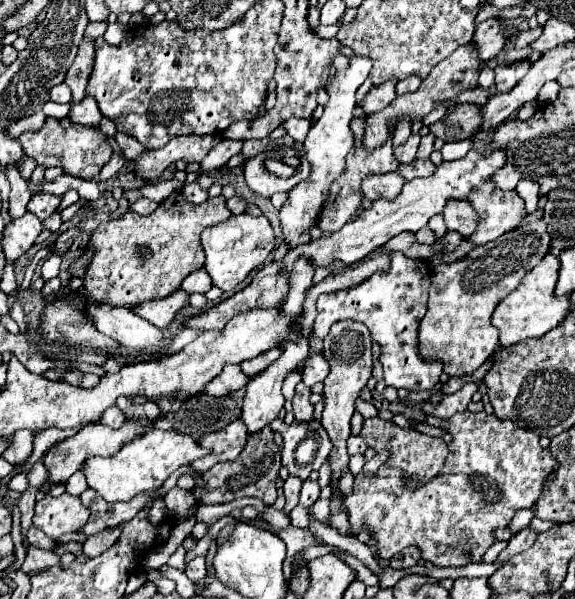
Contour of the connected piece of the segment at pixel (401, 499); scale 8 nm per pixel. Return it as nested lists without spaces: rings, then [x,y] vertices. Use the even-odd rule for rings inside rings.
[[[463,411],[448,420],[427,415],[426,423],[445,429],[455,437],[449,443],[449,455],[443,471],[427,485],[417,487],[413,491],[403,487],[403,477],[399,469],[381,467],[377,475],[359,473],[355,477],[353,495],[343,497],[353,535],[357,535],[363,525],[369,525],[369,531],[379,541],[379,553],[383,559],[391,559],[397,551],[401,551],[407,545],[417,545],[421,547],[421,557],[437,567],[461,567],[467,563],[479,563],[485,549],[495,541],[493,529],[507,527],[507,523],[519,509],[531,509],[537,503],[537,499],[543,493],[543,479],[549,471],[555,469],[557,463],[551,457],[549,449],[539,447],[539,437],[533,431],[517,429],[513,421],[501,421],[495,415],[487,415],[485,411]]]

